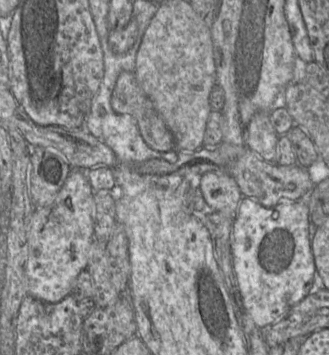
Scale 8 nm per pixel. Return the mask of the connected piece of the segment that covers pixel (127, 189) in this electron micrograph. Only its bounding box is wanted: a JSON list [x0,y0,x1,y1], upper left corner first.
[115,166,183,198]

